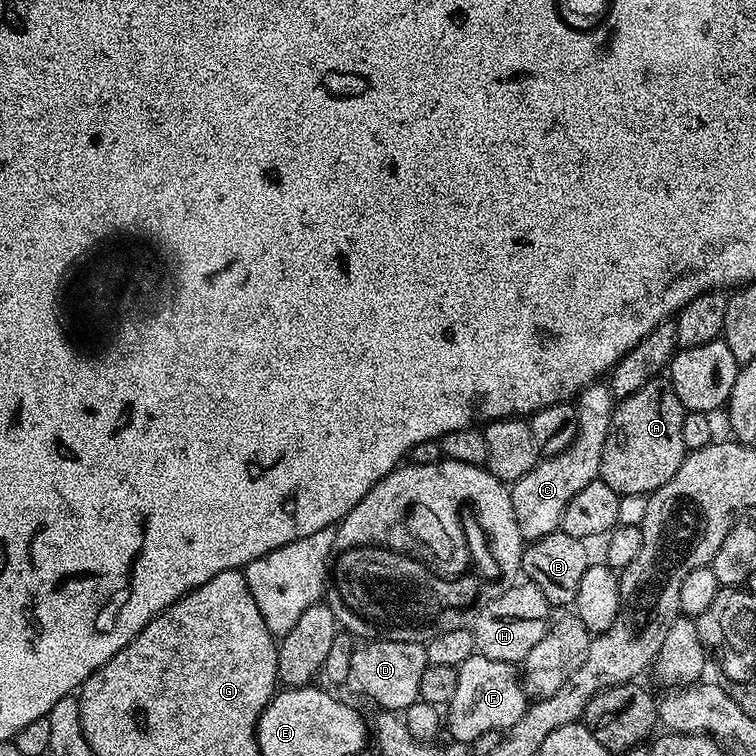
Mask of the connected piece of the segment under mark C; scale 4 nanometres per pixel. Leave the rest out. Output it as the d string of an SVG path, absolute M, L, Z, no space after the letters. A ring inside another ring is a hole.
M604 382L589 383L588 387L580 389L574 403L578 414L578 434L574 438L574 442L570 442L570 446L556 456L545 456L537 459L536 465L521 480L515 481L511 485L514 518L518 518L518 530L525 542L537 540L546 534L557 531L566 506L570 506L570 498L574 498L574 494L578 494L578 490L590 486L590 482L594 482L599 477L602 466L602 446L606 446L606 434L610 434L610 422L614 407L611 387Z

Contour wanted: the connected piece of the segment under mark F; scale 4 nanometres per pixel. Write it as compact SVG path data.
M477 654L466 658L456 673L458 687L446 706L446 726L456 742L471 745L482 734L510 729L528 709L530 700L525 695L517 665Z

